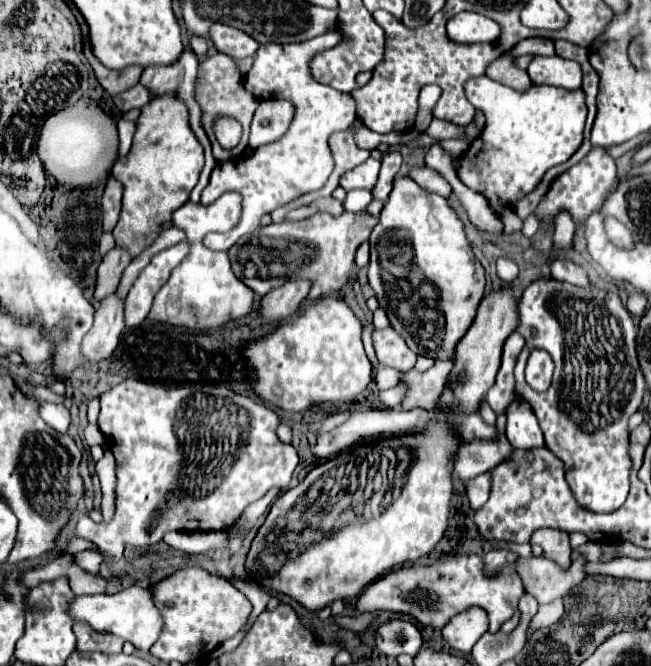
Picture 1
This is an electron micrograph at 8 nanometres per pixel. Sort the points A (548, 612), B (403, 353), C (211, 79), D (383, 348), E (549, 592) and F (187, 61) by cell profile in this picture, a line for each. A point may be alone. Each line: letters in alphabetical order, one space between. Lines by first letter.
A
B D
C
E
F

